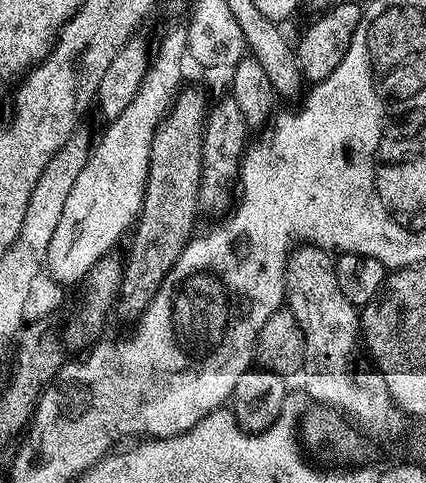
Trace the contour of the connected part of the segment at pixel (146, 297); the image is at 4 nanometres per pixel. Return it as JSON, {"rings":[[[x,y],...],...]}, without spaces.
{"rings":[[[180,87],[172,99],[167,115],[159,121],[159,128],[153,134],[153,146],[149,150],[149,170],[147,185],[143,195],[143,205],[139,211],[139,219],[133,225],[130,233],[131,249],[127,252],[127,260],[123,264],[123,280],[119,283],[118,311],[123,311],[130,318],[138,317],[147,308],[157,292],[163,276],[177,260],[181,250],[191,239],[195,228],[195,210],[200,207],[199,179],[203,169],[203,123],[207,121],[209,99],[199,88]]]}

